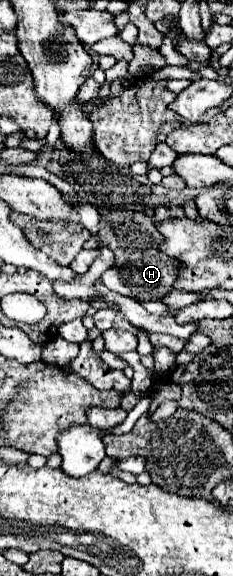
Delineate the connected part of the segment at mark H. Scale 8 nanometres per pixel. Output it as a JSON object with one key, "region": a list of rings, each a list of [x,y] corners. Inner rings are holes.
{"region":[[[92,205],[92,207],[100,215],[96,239],[102,245],[110,245],[114,261],[118,261],[114,269],[102,273],[100,277],[102,283],[108,289],[134,297],[138,301],[160,301],[162,297],[172,293],[174,281],[178,281],[180,263],[174,261],[174,257],[170,259],[170,255],[160,251],[162,235],[158,233],[154,217],[146,215],[142,209],[112,209],[104,205]]]}

